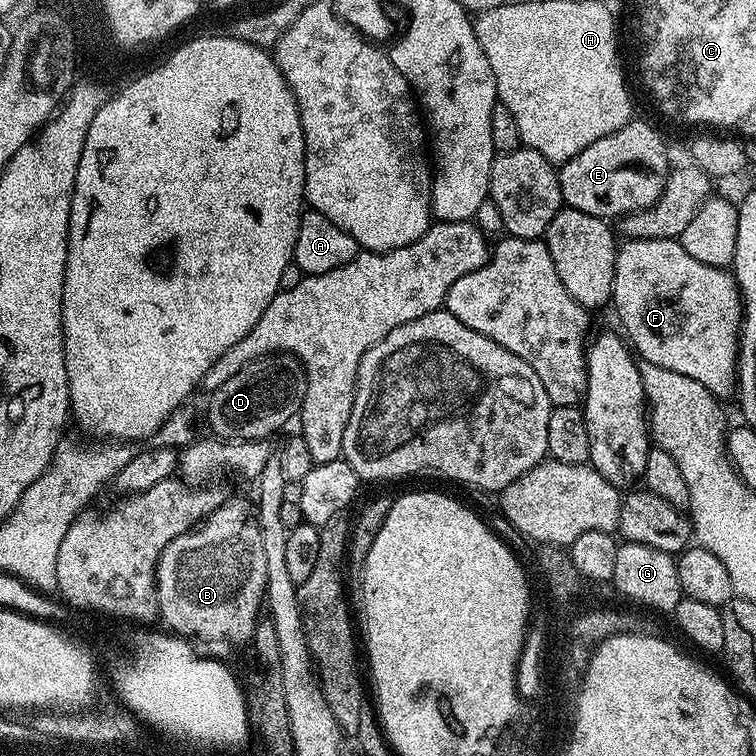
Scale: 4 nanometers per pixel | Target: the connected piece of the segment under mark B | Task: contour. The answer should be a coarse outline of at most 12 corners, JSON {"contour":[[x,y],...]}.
{"contour":[[227,499],[162,550],[156,602],[178,636],[247,645],[266,557]]}

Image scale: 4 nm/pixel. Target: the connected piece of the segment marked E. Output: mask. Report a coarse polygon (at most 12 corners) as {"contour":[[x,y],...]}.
{"contour":[[633,118],[559,165],[567,207],[619,218],[658,202],[668,148]]}

